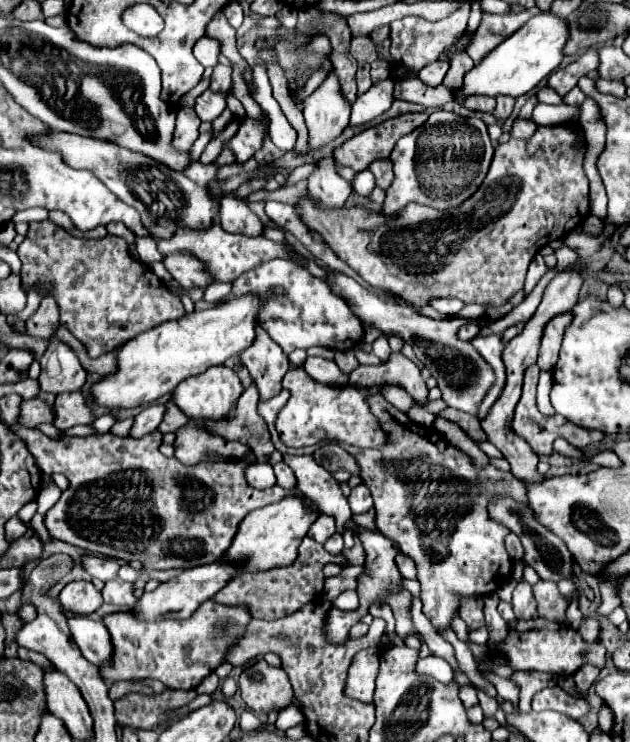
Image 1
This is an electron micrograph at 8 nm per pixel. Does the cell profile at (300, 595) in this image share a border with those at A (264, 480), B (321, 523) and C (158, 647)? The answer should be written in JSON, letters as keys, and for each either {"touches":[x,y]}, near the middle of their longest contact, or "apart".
{"A":"apart","B":{"touches":[314,540]},"C":{"touches":[234,605]}}

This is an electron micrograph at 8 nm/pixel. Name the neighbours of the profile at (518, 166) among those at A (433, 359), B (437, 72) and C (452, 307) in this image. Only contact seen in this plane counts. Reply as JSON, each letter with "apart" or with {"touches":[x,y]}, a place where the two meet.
{"A":{"touches":[376,290]},"B":"apart","C":{"touches":[448,297]}}

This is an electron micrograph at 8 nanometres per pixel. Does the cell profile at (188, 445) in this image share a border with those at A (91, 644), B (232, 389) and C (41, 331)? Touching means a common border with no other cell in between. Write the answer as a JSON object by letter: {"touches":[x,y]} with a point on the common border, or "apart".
{"A":"apart","B":{"touches":[200,418]},"C":"apart"}

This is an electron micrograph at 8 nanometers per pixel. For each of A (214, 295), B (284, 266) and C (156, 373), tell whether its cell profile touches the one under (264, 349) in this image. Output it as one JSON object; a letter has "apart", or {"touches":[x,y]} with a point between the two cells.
{"A":"apart","B":{"touches":[273,341]},"C":{"touches":[252,344]}}

